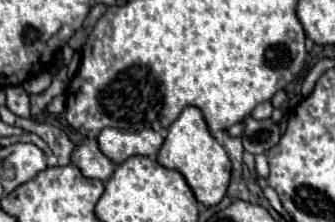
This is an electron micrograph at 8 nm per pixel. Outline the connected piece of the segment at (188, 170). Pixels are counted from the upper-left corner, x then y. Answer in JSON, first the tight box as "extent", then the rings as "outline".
{"extent":[157,106,231,206],"outline":[[[187,106],[181,112],[181,116],[169,126],[169,134],[167,134],[167,138],[159,150],[157,162],[169,170],[181,172],[199,204],[215,206],[223,200],[227,186],[229,186],[231,162],[229,162],[229,156],[223,150],[223,146],[217,144],[217,140],[209,134],[207,124],[205,124],[199,108]]]}

